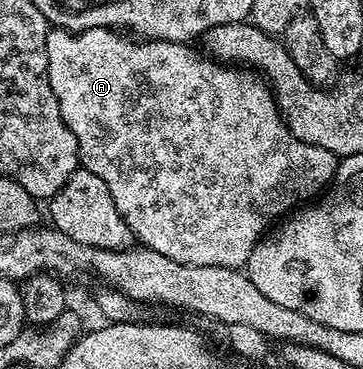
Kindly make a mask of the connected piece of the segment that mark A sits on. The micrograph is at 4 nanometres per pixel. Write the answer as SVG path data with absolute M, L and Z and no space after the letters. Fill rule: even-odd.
M53 27L47 35L47 71L51 91L55 91L63 123L71 127L71 135L75 135L77 140L80 164L91 171L91 175L99 175L99 179L107 183L107 191L111 191L111 199L115 199L119 215L123 215L127 227L131 227L134 238L144 248L159 251L159 255L167 255L167 259L175 259L175 263L244 270L249 264L251 251L266 236L270 228L269 221L276 222L302 203L312 202L332 182L339 159L332 149L303 143L285 126L285 118L277 108L273 90L256 72L214 61L200 52L197 54L193 47L192 44L179 41L130 39L124 32L115 29L88 29L82 33L70 33L68 29Z

